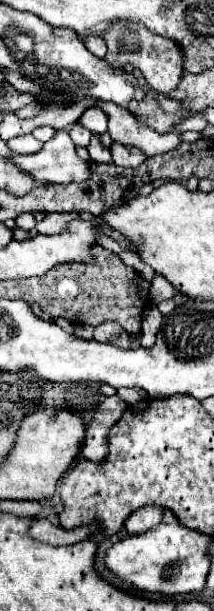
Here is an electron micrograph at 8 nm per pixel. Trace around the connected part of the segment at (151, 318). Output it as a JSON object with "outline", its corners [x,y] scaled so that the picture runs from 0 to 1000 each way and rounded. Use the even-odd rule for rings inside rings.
{"outline":[[[696,501],[678,511],[668,511],[668,530],[659,530],[659,566],[668,570],[706,570],[724,563],[724,547],[752,534],[752,511],[734,507],[734,501]]]}

